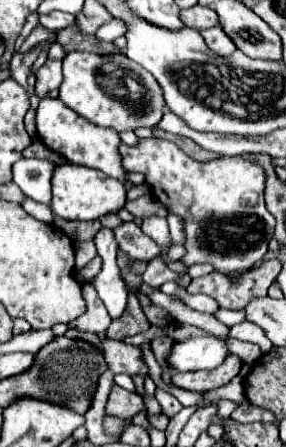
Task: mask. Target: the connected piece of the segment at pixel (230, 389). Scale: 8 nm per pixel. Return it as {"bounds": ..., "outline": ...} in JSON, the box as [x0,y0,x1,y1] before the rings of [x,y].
{"bounds":[206,376,246,404],"outline":[[[240,376],[232,378],[232,382],[228,382],[226,386],[220,386],[216,390],[210,390],[210,394],[206,396],[208,404],[214,404],[218,398],[228,398],[228,400],[234,400],[234,402],[244,402],[246,400],[246,394],[244,394],[244,380]]]}

